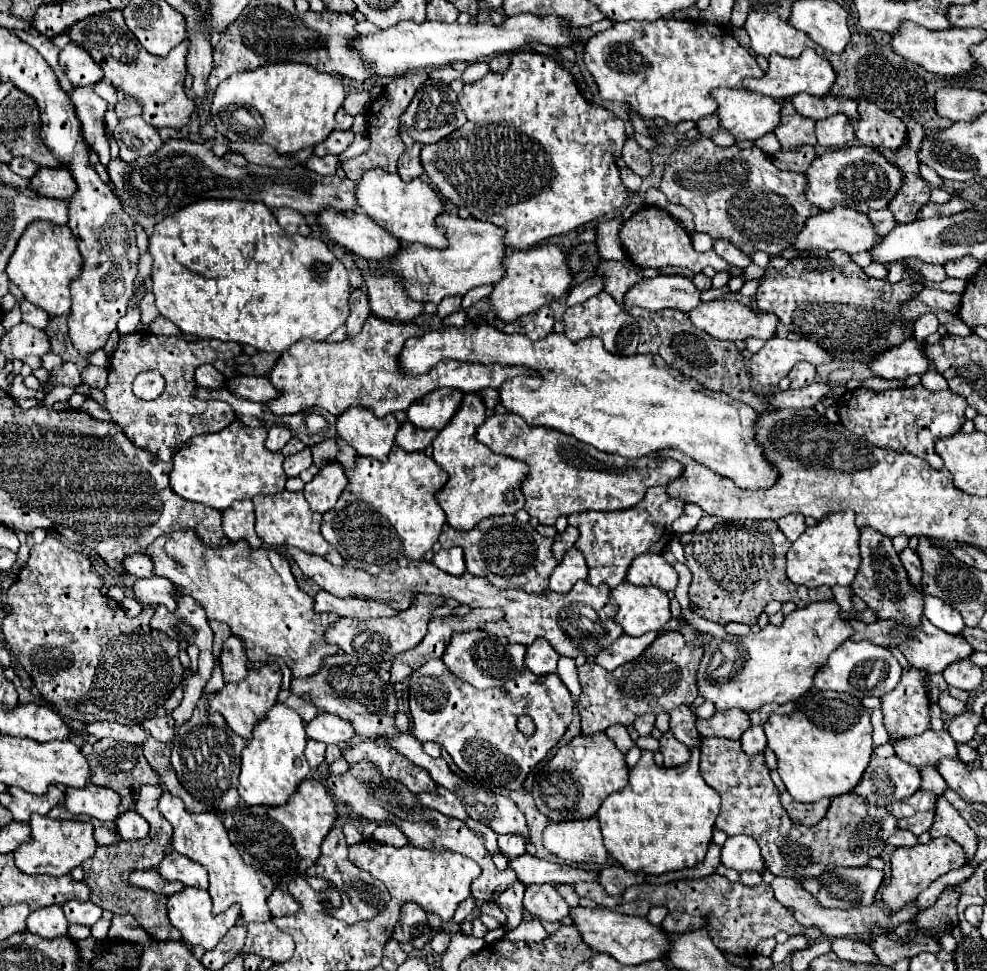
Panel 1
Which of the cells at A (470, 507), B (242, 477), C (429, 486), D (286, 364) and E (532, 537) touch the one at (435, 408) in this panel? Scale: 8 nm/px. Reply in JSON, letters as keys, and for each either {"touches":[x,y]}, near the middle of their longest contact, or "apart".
{"A":{"touches":[453,415]},"B":"apart","C":"apart","D":{"touches":[431,392]},"E":"apart"}

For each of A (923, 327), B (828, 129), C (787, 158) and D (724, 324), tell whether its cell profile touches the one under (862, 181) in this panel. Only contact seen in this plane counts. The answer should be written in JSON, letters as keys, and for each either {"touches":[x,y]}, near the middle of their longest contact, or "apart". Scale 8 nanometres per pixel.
{"A":"apart","B":{"touches":[839,147]},"C":{"touches":[811,163]},"D":"apart"}

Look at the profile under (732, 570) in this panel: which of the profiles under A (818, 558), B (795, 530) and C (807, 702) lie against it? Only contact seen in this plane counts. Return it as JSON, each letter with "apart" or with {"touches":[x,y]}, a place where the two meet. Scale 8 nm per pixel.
{"A":{"touches":[785,569]},"B":{"touches":[783,532]},"C":"apart"}

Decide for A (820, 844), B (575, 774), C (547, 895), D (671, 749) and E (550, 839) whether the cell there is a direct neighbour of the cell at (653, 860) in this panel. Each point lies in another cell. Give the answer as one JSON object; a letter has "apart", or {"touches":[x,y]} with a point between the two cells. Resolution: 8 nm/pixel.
{"A":{"touches":[710,786]},"B":{"touches":[614,791]},"C":"apart","D":{"touches":[679,765]},"E":{"touches":[602,836]}}

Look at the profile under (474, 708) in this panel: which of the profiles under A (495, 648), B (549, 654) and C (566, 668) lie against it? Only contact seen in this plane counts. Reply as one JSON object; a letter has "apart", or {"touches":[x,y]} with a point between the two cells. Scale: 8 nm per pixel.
{"A":{"touches":[470,683]},"B":{"touches":[537,674]},"C":{"touches":[565,686]}}

